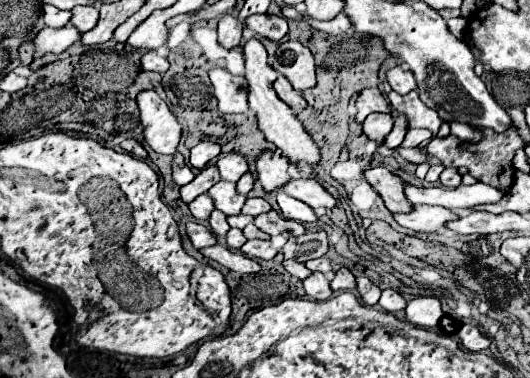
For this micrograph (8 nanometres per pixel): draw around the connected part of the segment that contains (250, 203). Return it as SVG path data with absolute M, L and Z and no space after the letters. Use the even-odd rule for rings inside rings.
M247 198L241 214L249 214L249 216L255 218L255 216L259 216L263 212L269 212L269 210L271 210L271 206L263 198Z

